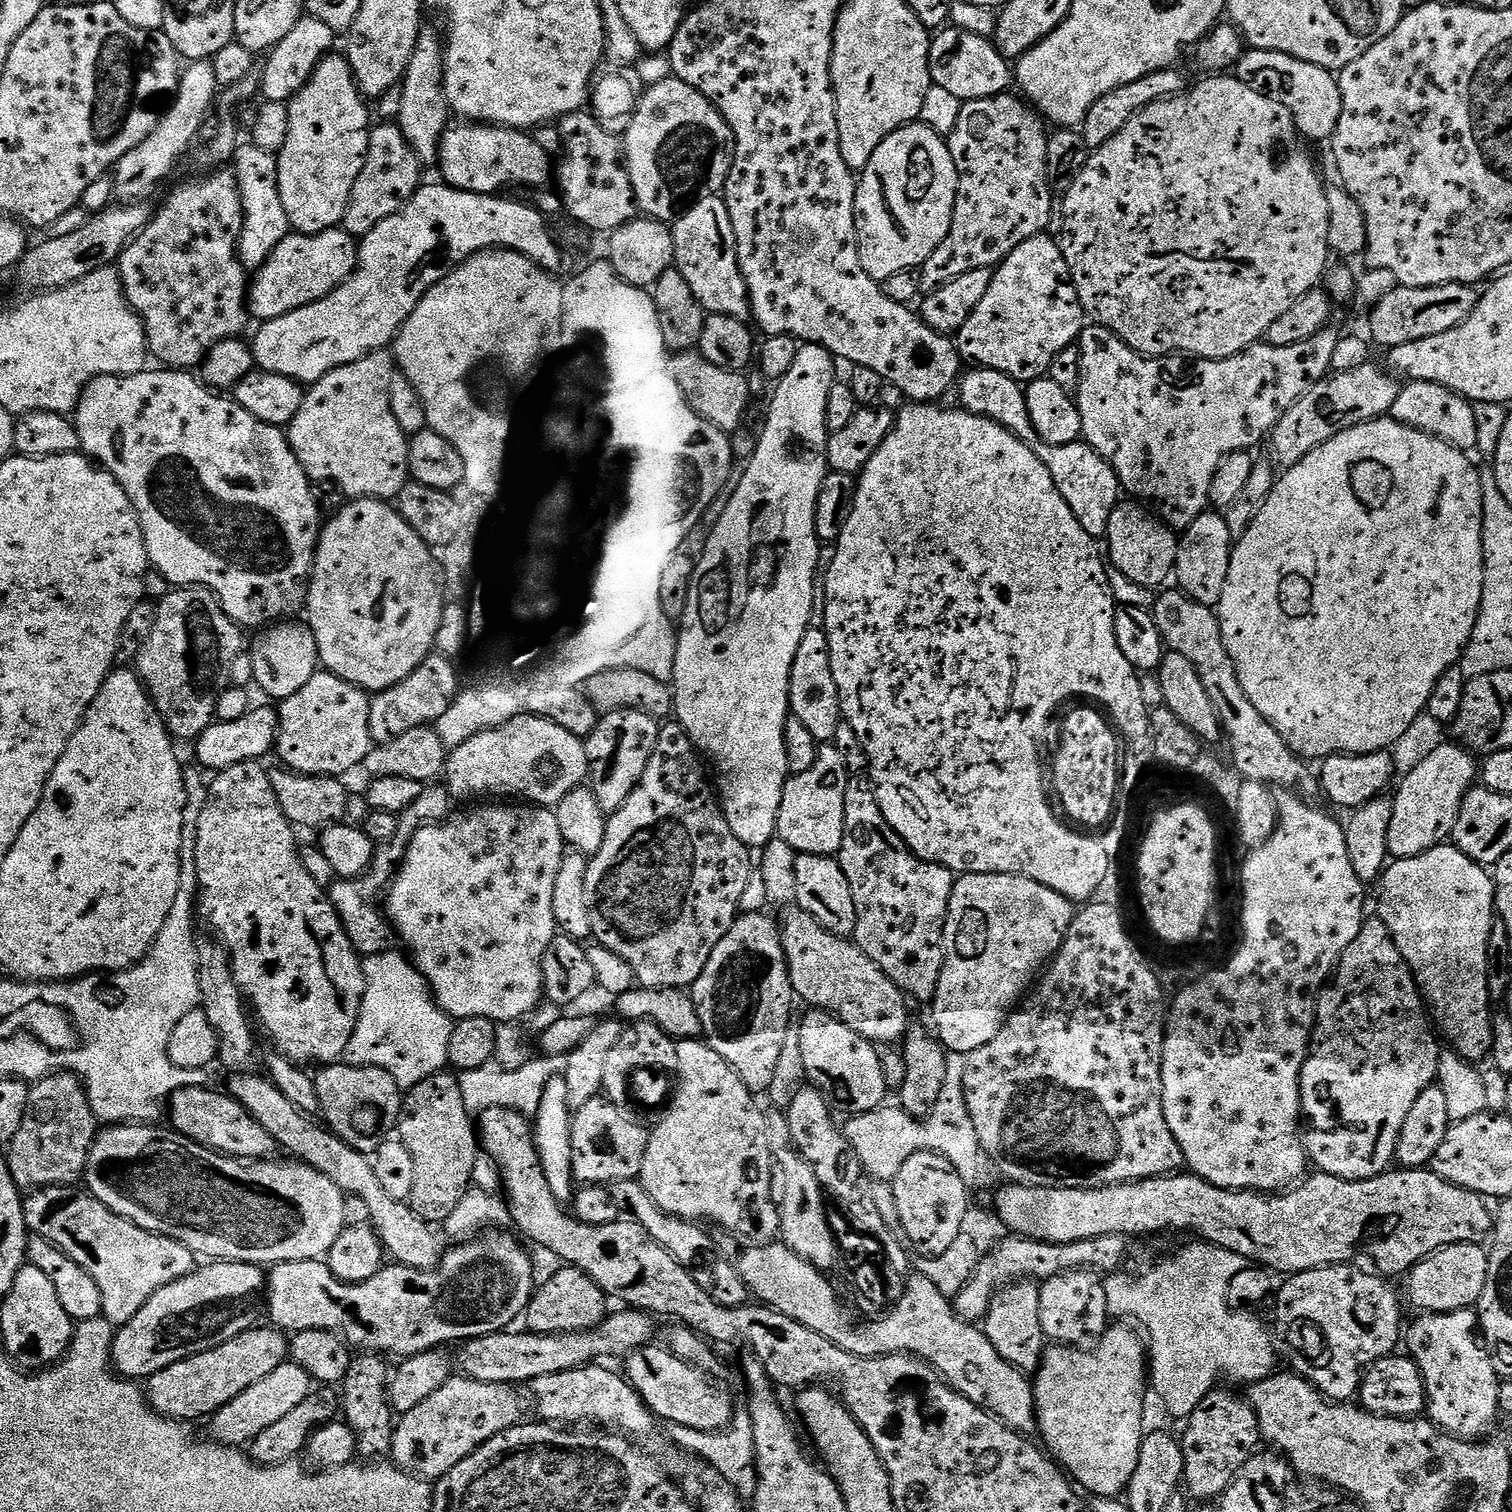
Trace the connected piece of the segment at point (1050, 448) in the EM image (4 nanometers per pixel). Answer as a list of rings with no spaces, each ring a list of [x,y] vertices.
[[[989,368],[972,370],[964,376],[960,384],[960,400],[967,411],[979,416],[989,416],[994,422],[1016,435],[1017,438],[1034,454],[1038,454],[1040,461],[1050,470],[1050,478],[1054,478],[1054,486],[1066,498],[1070,510],[1074,510],[1074,518],[1078,518],[1078,526],[1086,530],[1093,538],[1104,538],[1108,535],[1108,523],[1110,514],[1116,509],[1116,505],[1122,496],[1120,479],[1116,471],[1087,444],[1077,442],[1066,446],[1054,446],[1050,442],[1042,442],[1030,422],[1030,410],[1026,410],[1026,398],[1021,381],[1012,380],[1006,374],[995,372]]]

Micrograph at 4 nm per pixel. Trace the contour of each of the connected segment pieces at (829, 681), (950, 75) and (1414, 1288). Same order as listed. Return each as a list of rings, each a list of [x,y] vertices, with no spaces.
[[[809,627],[798,646],[798,652],[794,654],[790,682],[788,683],[788,706],[791,715],[806,726],[806,730],[813,735],[817,742],[832,742],[837,739],[836,731],[842,728],[840,699],[834,676],[830,670],[828,639],[824,634],[823,627]]]
[[[945,26],[931,37],[928,45],[928,65],[933,85],[959,100],[977,100],[1002,96],[1014,84],[1014,68],[1009,57],[997,50],[995,43],[976,32],[967,32],[964,28]]]
[[[1479,1243],[1451,1244],[1420,1264],[1415,1264],[1407,1273],[1408,1296],[1416,1308],[1424,1312],[1456,1312],[1459,1308],[1471,1309],[1486,1286],[1488,1253]]]

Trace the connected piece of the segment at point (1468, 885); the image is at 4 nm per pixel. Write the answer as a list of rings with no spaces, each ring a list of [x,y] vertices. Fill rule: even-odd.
[[[1445,842],[1405,860],[1393,859],[1385,867],[1378,881],[1378,887],[1380,887],[1380,912],[1378,912],[1378,919],[1390,930],[1392,941],[1398,946],[1402,958],[1408,963],[1408,969],[1416,977],[1416,982],[1420,986],[1420,994],[1424,997],[1425,1005],[1431,1019],[1434,1021],[1435,1027],[1438,1029],[1439,1035],[1443,1037],[1446,1044],[1446,1039],[1448,1039],[1447,1047],[1451,1051],[1457,1052],[1463,1060],[1480,1062],[1483,1056],[1485,1059],[1492,1051],[1492,1017],[1494,1015],[1493,1009],[1488,1009],[1488,1000],[1490,1001],[1488,990],[1488,978],[1490,975],[1490,967],[1488,968],[1488,960],[1490,961],[1488,939],[1492,933],[1492,922],[1496,911],[1496,888],[1492,885],[1489,869],[1483,864],[1475,864],[1470,858],[1466,858],[1466,854],[1462,854],[1462,850],[1458,850],[1452,847],[1451,843]]]

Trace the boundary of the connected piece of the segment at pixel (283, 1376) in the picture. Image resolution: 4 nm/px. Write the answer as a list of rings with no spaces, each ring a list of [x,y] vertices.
[[[285,1362],[276,1370],[270,1370],[270,1374],[266,1374],[266,1378],[262,1378],[262,1382],[254,1382],[254,1386],[250,1386],[250,1390],[242,1390],[242,1394],[238,1394],[238,1398],[226,1402],[226,1406],[222,1406],[216,1415],[211,1417],[211,1439],[229,1446],[251,1445],[254,1437],[262,1434],[262,1430],[266,1430],[266,1426],[274,1426],[274,1422],[278,1422],[278,1418],[282,1418],[290,1410],[294,1410],[294,1406],[298,1406],[306,1397],[313,1395],[312,1386],[314,1386],[314,1380],[302,1365]]]

